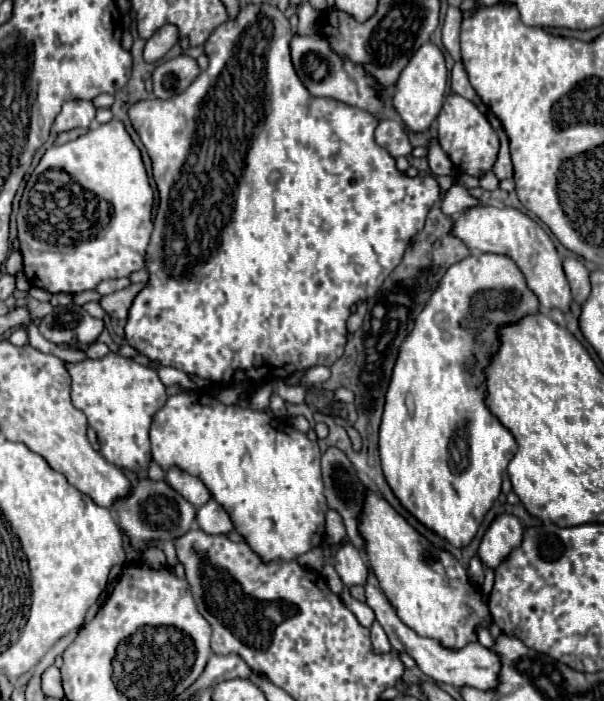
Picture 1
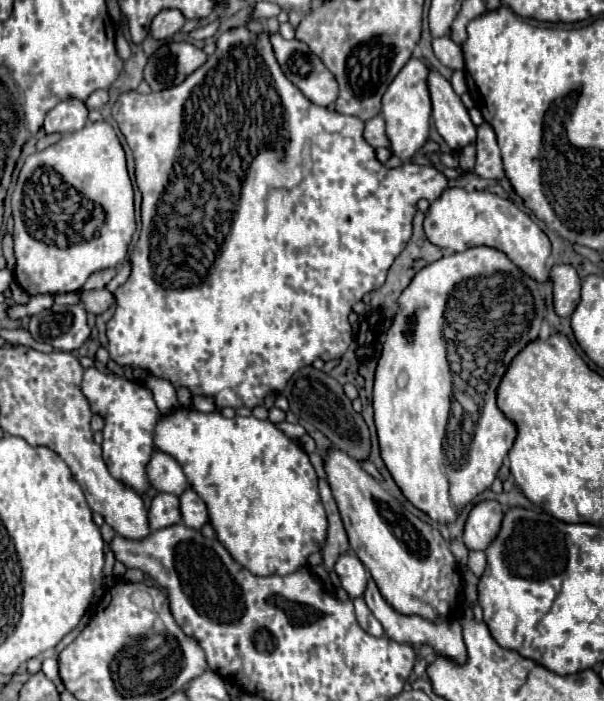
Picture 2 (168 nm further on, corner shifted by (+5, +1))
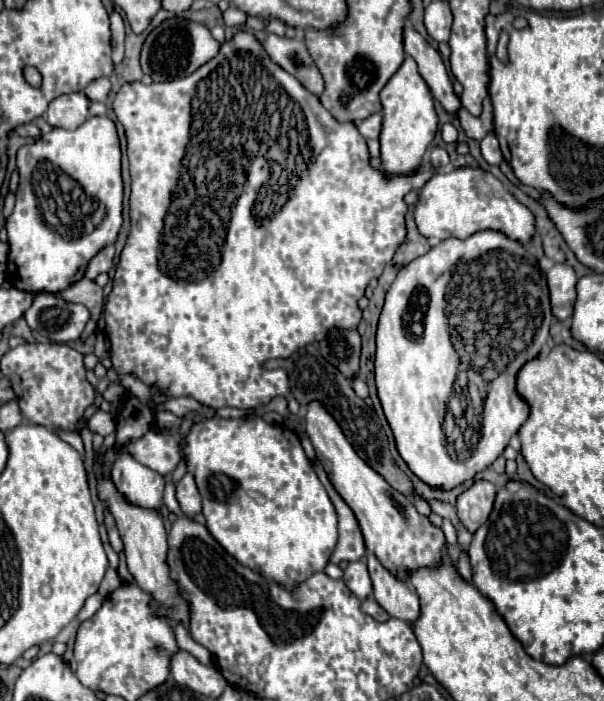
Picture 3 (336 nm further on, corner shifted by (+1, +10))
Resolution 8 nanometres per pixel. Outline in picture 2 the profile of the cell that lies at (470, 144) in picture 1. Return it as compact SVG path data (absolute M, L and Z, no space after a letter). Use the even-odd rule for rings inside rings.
M429 67L429 91L433 103L433 121L437 133L453 151L461 151L467 145L475 145L477 127L469 119L469 111L461 97L453 91L451 83Z

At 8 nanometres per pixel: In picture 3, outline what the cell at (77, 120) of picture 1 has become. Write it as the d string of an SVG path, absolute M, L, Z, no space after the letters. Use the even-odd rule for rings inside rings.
M83 92L63 94L55 98L47 108L47 124L75 130L89 118L89 100Z

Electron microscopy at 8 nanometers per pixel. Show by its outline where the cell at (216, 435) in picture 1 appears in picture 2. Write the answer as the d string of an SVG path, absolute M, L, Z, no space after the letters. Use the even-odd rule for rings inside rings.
M179 407L159 417L153 443L157 451L165 451L179 461L189 485L207 503L209 523L213 525L217 539L227 547L233 559L253 571L253 575L293 573L305 565L307 555L323 547L327 517L317 493L317 473L303 447L271 421L261 421L253 415L235 415L233 419L227 419L219 411L201 413L197 409Z

